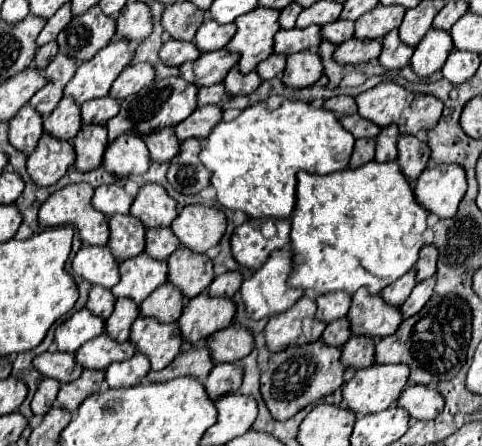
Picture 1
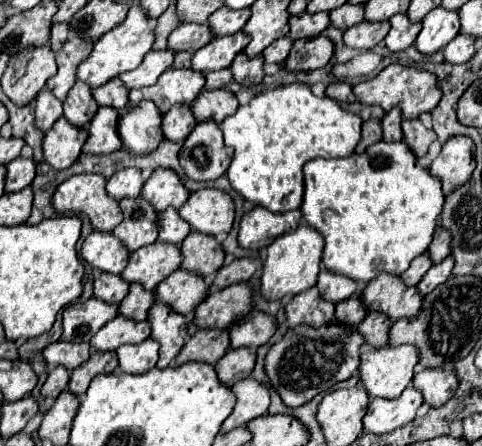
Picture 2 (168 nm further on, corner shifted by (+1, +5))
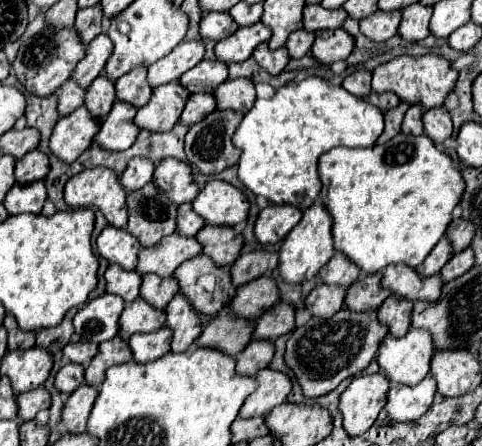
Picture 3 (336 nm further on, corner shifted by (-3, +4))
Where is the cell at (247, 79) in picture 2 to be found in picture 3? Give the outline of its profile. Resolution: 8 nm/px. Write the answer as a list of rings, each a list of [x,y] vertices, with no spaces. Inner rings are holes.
[[[261,43],[261,45],[255,49],[253,59],[255,59],[263,69],[267,69],[271,75],[279,75],[279,73],[287,67],[287,63],[291,61],[289,51],[287,51],[285,47],[281,47],[281,49],[269,49],[267,43]]]

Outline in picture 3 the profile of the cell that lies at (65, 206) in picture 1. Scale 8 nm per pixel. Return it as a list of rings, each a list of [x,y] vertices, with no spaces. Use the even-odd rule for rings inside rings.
[[[107,167],[81,171],[65,185],[65,201],[69,207],[97,207],[113,227],[127,225],[125,195],[119,175]]]

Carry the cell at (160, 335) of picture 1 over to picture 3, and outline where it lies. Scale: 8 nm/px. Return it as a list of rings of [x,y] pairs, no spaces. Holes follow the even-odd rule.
[[[179,291],[171,303],[167,305],[167,327],[173,331],[173,343],[171,351],[181,353],[191,347],[191,343],[201,335],[203,325],[199,319],[199,313],[193,311],[193,305],[189,305],[187,297]]]

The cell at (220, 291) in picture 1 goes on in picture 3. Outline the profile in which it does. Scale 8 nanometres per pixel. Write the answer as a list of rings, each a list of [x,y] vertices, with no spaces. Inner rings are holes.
[[[251,251],[243,253],[235,265],[231,267],[231,277],[233,285],[241,287],[269,271],[273,271],[279,265],[279,255],[273,251]]]

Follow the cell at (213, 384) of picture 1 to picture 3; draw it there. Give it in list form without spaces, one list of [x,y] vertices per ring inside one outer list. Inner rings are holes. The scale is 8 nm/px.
[[[255,339],[245,347],[243,353],[237,355],[237,373],[241,375],[257,375],[257,371],[269,367],[271,359],[275,353],[275,343],[273,341],[263,341]]]

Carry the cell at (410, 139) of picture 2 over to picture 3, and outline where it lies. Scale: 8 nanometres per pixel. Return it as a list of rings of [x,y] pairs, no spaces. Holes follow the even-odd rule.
[[[435,107],[435,109],[427,109],[423,115],[423,125],[425,125],[425,133],[435,141],[441,143],[447,137],[451,137],[453,133],[453,121],[449,117],[449,111],[445,107]]]

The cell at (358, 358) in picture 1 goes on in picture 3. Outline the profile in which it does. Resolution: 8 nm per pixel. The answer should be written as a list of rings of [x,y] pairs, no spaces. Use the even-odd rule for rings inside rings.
[[[389,295],[379,307],[379,319],[381,323],[389,325],[391,335],[403,337],[411,329],[411,311],[413,311],[413,301]]]

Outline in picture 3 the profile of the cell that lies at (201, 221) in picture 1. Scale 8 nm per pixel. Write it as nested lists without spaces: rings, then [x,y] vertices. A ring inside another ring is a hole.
[[[211,179],[193,201],[193,209],[209,225],[237,225],[247,219],[249,201],[241,189],[227,181]]]

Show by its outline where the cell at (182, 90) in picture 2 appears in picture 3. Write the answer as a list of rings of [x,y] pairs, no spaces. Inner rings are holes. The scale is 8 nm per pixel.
[[[201,61],[181,75],[181,85],[191,93],[213,93],[217,85],[227,81],[227,65],[223,61]]]

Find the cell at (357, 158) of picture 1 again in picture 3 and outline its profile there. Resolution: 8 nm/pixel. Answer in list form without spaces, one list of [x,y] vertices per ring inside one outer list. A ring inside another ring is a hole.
[[[401,103],[401,105],[397,105],[395,109],[389,109],[387,113],[385,113],[385,131],[381,133],[381,137],[377,139],[377,143],[379,145],[383,145],[383,143],[387,143],[391,137],[395,137],[399,131],[401,131],[401,121],[403,121],[403,115],[405,115],[405,111],[411,107],[411,103]]]

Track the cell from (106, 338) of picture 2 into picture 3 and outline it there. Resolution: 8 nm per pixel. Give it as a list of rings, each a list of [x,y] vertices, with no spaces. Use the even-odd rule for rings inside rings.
[[[139,297],[123,309],[119,335],[129,337],[133,333],[149,333],[161,329],[163,325],[165,325],[165,309],[155,309],[151,303]]]

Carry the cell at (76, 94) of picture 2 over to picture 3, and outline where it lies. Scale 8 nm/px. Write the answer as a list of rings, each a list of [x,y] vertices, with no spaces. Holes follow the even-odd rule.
[[[101,73],[91,87],[87,89],[87,97],[85,97],[85,105],[87,109],[95,115],[95,117],[105,117],[111,111],[111,105],[115,103],[115,83],[109,81],[105,77],[105,73]]]

